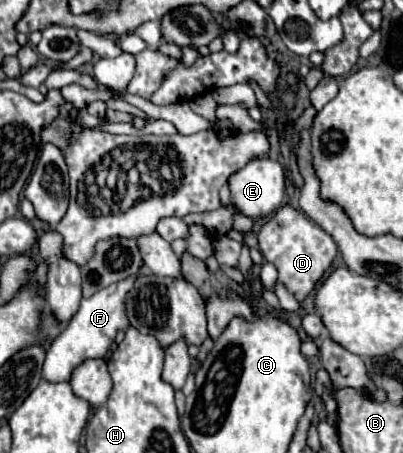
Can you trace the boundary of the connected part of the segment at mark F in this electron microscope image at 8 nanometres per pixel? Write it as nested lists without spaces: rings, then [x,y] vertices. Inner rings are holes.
[[[130,276],[130,280],[110,284],[102,290],[98,290],[96,294],[92,294],[90,298],[82,298],[78,312],[72,316],[68,326],[48,348],[48,356],[46,356],[44,372],[42,372],[42,376],[46,380],[50,380],[50,382],[70,380],[72,370],[80,362],[84,362],[88,358],[104,358],[108,354],[118,330],[124,330],[130,326],[130,322],[126,320],[126,296],[128,296],[130,288],[134,286],[134,280],[138,280],[138,276]]]

